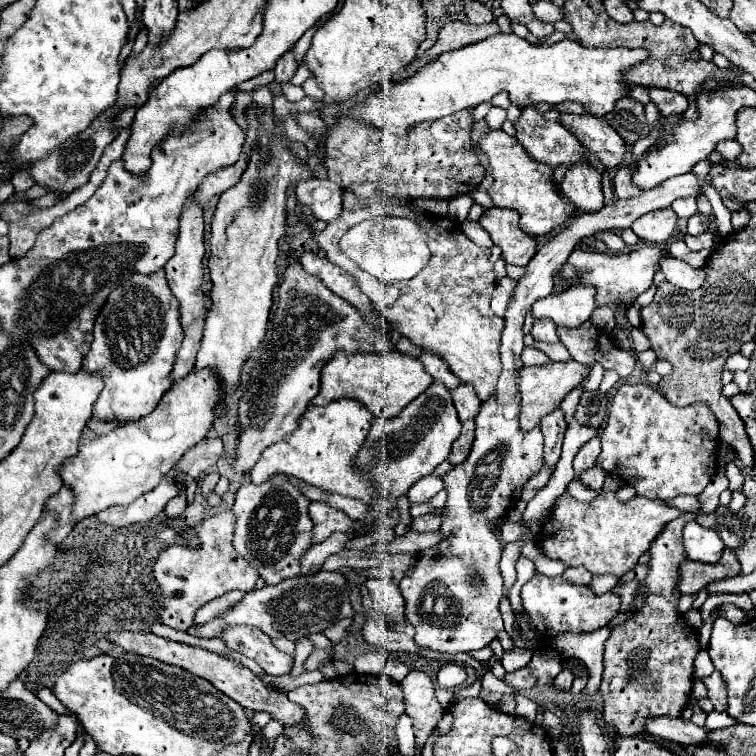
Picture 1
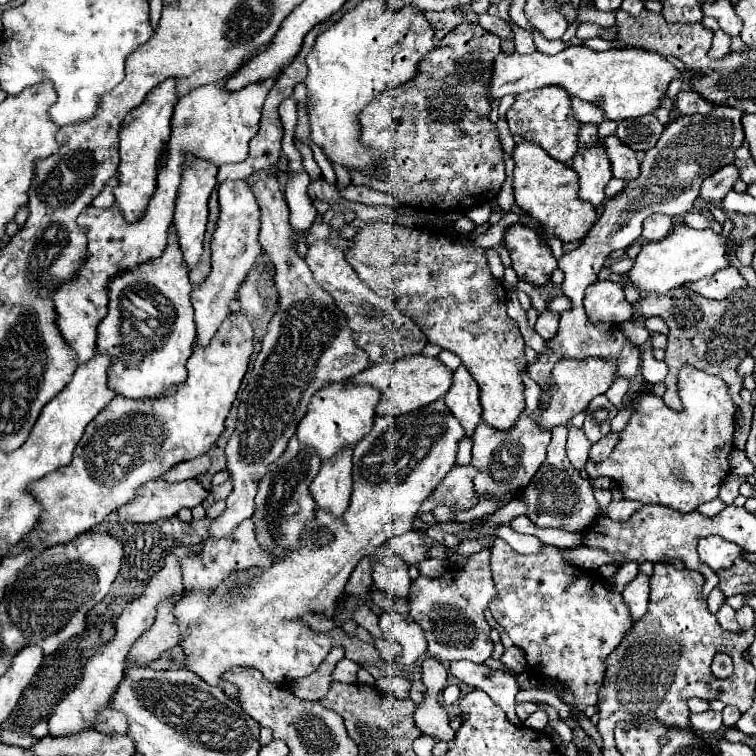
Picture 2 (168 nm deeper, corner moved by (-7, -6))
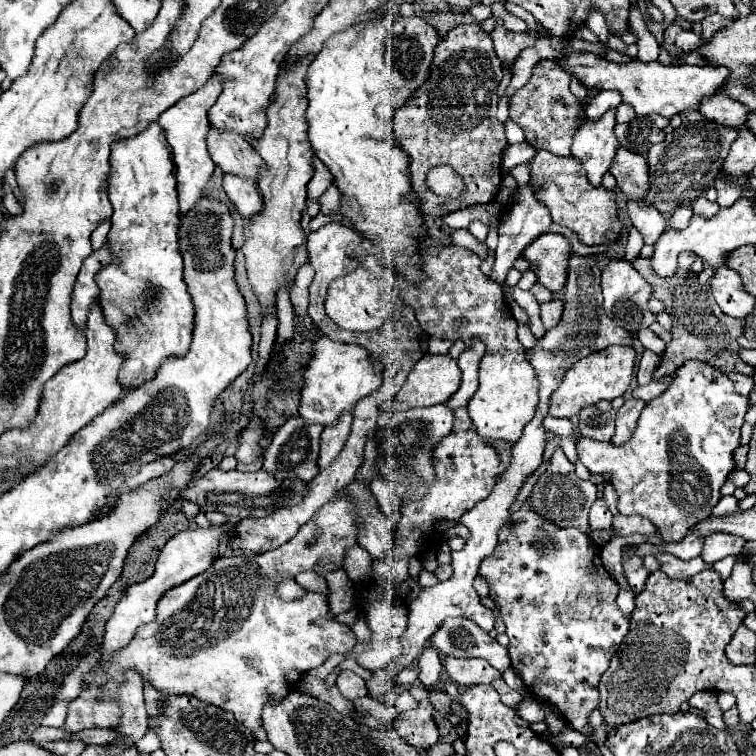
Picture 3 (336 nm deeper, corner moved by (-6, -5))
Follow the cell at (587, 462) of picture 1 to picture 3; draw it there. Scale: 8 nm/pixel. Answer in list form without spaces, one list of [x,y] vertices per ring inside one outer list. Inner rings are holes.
[[[631,397],[625,399],[623,407],[617,411],[617,421],[615,421],[615,435],[611,437],[611,443],[613,445],[623,445],[625,441],[631,439],[633,431],[635,431],[635,425],[637,425],[637,419],[639,419],[639,413],[641,413],[641,407],[645,403],[643,401],[635,401]]]

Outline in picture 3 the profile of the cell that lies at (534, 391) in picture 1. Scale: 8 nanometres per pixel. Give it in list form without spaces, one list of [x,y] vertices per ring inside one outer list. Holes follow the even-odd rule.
[[[607,347],[599,353],[591,353],[589,357],[579,359],[565,375],[559,389],[551,395],[549,415],[551,417],[575,417],[583,407],[593,405],[601,399],[613,401],[615,397],[625,395],[629,389],[635,367],[635,351],[633,347]]]

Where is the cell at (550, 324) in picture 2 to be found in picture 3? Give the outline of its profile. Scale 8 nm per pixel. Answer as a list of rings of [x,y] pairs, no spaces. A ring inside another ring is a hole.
[[[553,299],[553,301],[541,305],[541,321],[543,321],[545,331],[551,331],[559,323],[561,313],[563,313],[563,301],[561,299]]]

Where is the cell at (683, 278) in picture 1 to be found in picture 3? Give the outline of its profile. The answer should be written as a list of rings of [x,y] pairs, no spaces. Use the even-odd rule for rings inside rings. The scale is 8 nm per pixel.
[[[719,267],[717,275],[711,279],[711,291],[725,315],[743,319],[755,305],[755,297],[745,289],[739,273],[727,267]]]

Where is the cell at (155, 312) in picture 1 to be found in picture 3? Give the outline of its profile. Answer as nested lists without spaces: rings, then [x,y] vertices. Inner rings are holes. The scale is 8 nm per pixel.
[[[151,121],[147,129],[129,139],[115,141],[111,149],[111,175],[109,175],[109,201],[113,205],[109,245],[115,251],[115,261],[97,273],[97,285],[101,289],[99,305],[107,325],[117,333],[115,349],[125,357],[119,369],[119,385],[141,387],[155,379],[159,367],[169,357],[183,357],[191,345],[195,307],[187,285],[183,281],[183,259],[179,253],[179,203],[177,203],[175,167],[171,161],[171,147],[165,141],[165,131],[157,121]]]

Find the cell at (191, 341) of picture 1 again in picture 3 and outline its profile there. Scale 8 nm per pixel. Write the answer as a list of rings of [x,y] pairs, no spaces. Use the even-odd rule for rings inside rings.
[[[229,173],[223,179],[223,189],[229,195],[231,203],[235,205],[235,209],[239,211],[241,219],[247,225],[253,223],[255,215],[261,213],[263,209],[263,199],[259,197],[259,193],[255,193],[255,189],[247,185],[247,181],[239,181],[239,177],[231,177]]]

